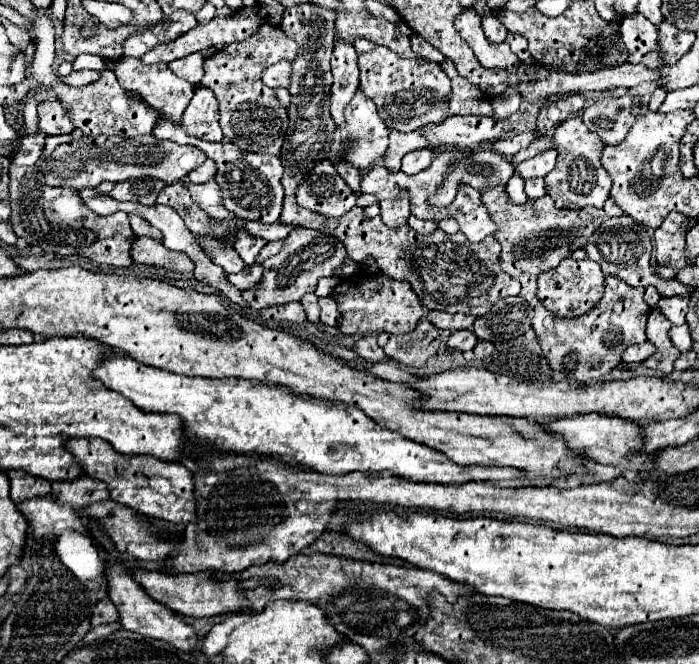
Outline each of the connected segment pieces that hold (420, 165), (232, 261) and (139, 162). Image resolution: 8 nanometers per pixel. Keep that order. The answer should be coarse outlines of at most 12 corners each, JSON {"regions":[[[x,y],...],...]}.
{"regions":[[[412,151],[404,155],[400,169],[416,175],[430,165],[434,151]],[[200,237],[206,255],[226,273],[238,273],[246,267],[234,249],[218,239]],[[78,137],[40,161],[50,187],[154,177],[174,185],[206,161],[192,145]]]}

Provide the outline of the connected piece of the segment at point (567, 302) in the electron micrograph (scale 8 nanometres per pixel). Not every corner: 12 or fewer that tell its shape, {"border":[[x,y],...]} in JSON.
{"border":[[564,259],[538,279],[554,317],[586,315],[604,291],[598,263]]}

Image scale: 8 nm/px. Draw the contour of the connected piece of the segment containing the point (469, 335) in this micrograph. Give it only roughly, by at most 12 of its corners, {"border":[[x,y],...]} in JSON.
{"border":[[468,329],[452,331],[450,349],[472,351],[478,337]]}

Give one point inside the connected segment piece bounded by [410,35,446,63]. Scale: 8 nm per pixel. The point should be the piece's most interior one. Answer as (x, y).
(419, 46)

